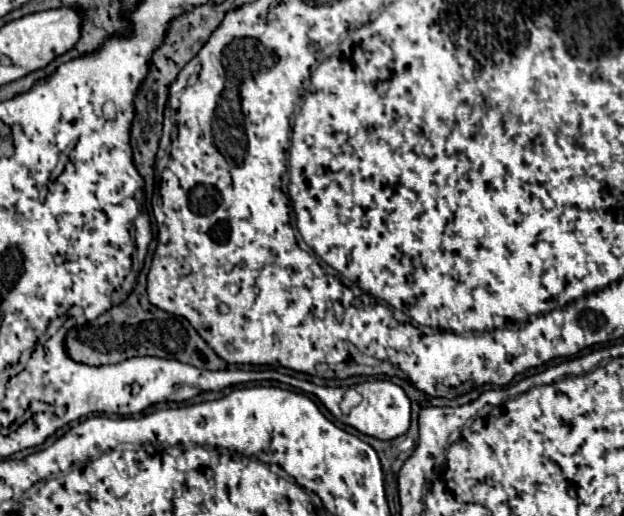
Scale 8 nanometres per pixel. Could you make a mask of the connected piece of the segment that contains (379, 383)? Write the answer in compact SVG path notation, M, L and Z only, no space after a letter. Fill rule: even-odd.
M374 380L360 384L360 394L362 402L356 406L356 410L351 410L347 415L347 425L378 440L392 440L406 434L410 426L410 400L400 386L392 384L390 380Z

